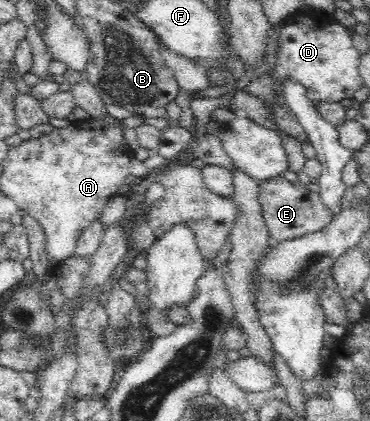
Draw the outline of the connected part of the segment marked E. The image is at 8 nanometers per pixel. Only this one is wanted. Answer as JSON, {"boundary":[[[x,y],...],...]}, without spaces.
{"boundary":[[[274,177],[270,181],[256,181],[260,213],[271,242],[284,241],[322,230],[331,221],[331,211],[324,205],[317,192],[295,184],[284,177]]]}

